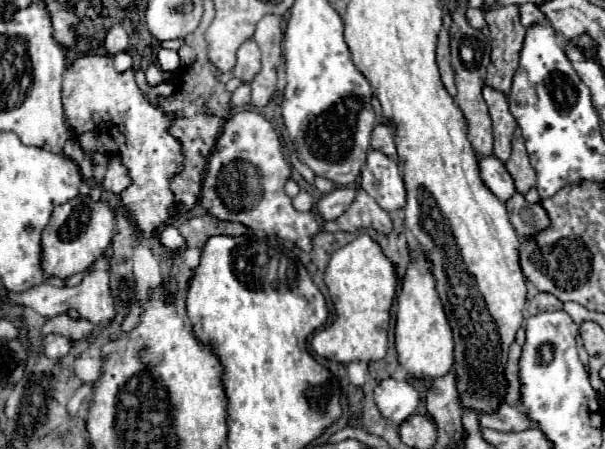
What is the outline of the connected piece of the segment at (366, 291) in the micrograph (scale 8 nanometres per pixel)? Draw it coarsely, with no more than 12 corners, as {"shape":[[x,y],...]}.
{"shape":[[361,233],[325,269],[335,319],[311,349],[387,353],[395,269]]}

